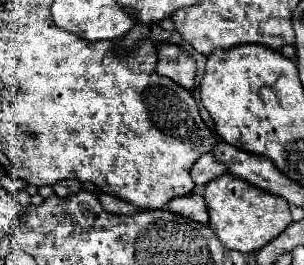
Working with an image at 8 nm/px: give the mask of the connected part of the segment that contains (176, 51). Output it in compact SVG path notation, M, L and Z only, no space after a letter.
M156 44L158 62L156 72L160 76L168 76L174 82L178 82L186 90L194 90L194 76L196 76L196 62L178 44Z

